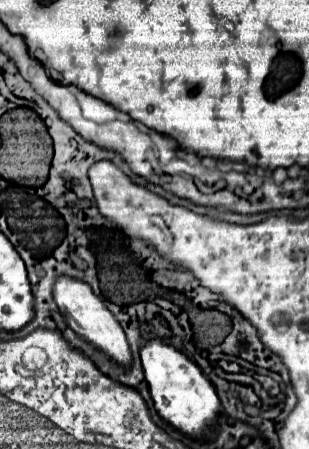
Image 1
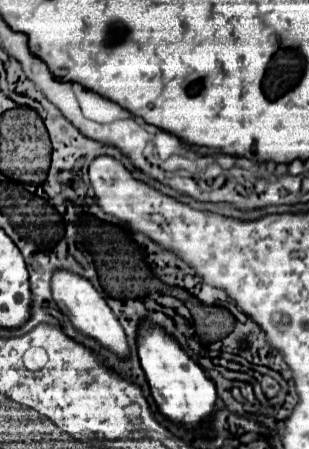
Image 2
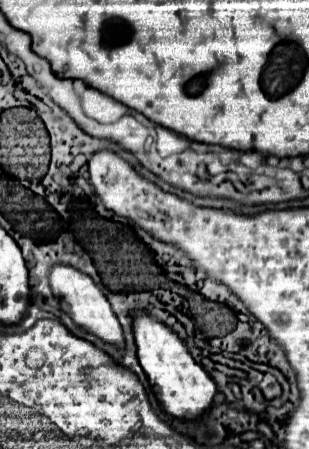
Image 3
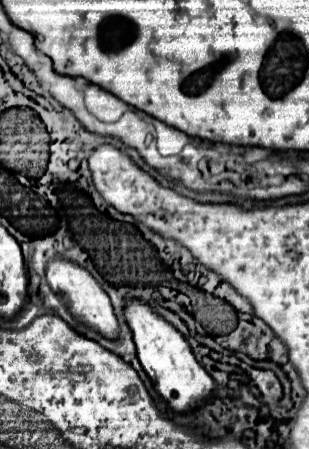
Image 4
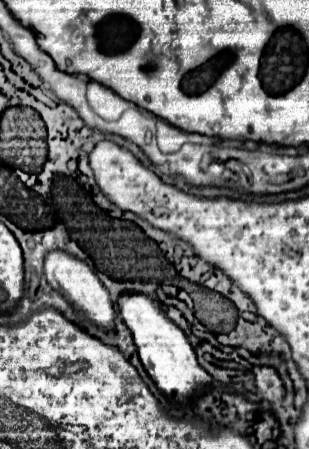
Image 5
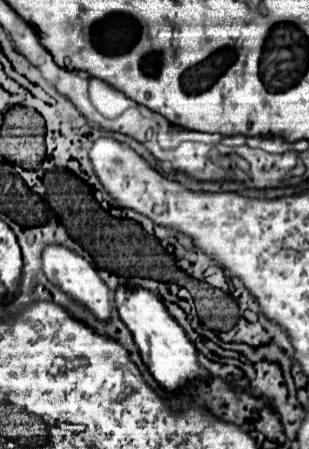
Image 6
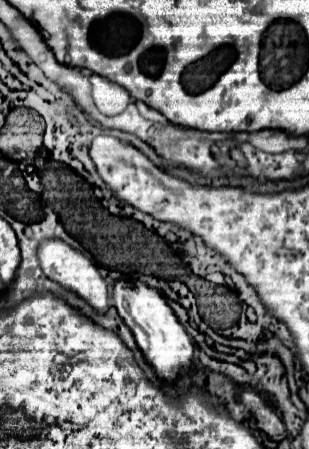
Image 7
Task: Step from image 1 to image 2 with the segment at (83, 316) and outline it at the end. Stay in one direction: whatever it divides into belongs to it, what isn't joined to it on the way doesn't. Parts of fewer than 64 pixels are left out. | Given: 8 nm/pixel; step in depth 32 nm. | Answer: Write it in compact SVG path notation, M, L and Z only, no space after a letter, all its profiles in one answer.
M58 270L52 276L52 296L60 308L62 314L68 316L68 320L72 322L72 326L86 334L88 338L94 338L102 348L108 348L110 352L114 352L118 358L126 360L128 358L128 344L126 344L126 334L118 322L118 318L112 314L112 310L106 304L106 298L96 292L96 288L82 276L66 272L66 270Z

